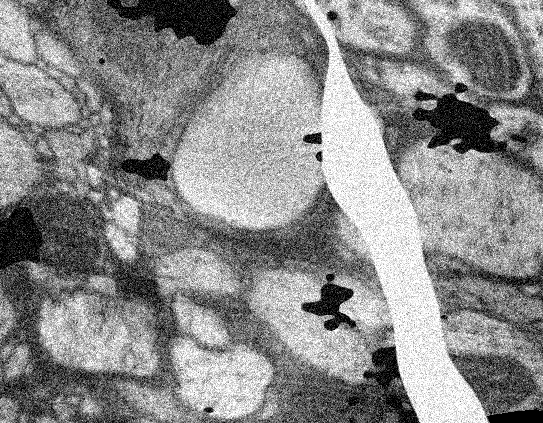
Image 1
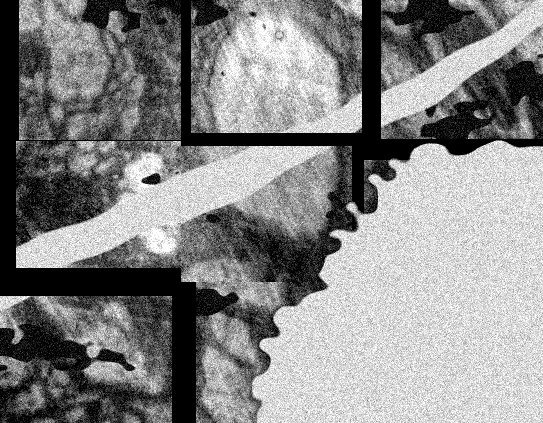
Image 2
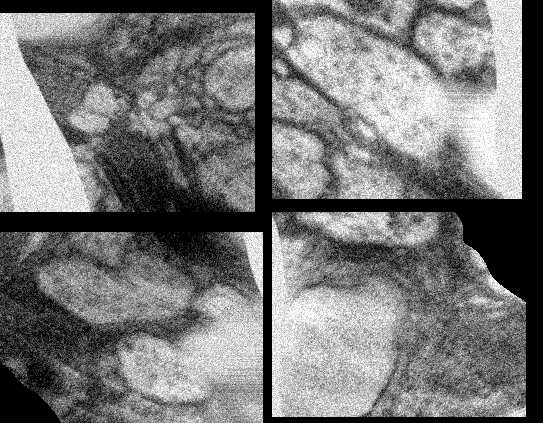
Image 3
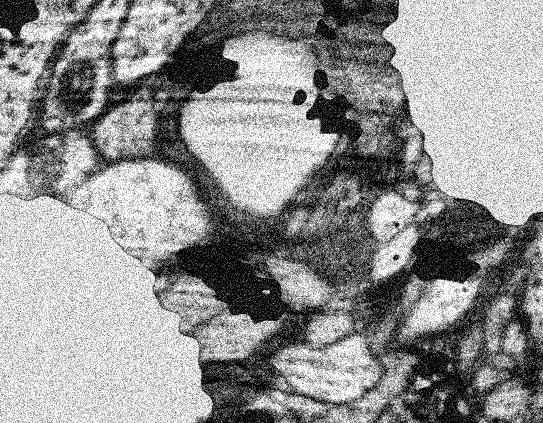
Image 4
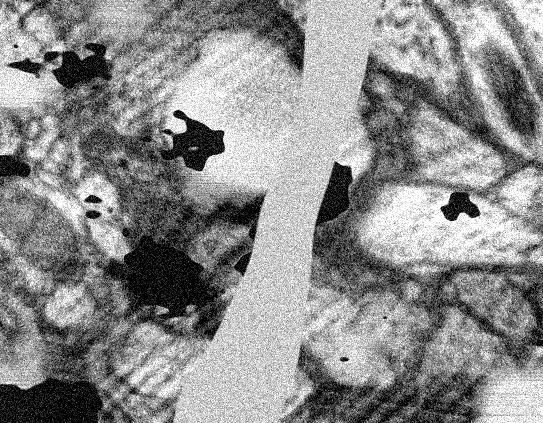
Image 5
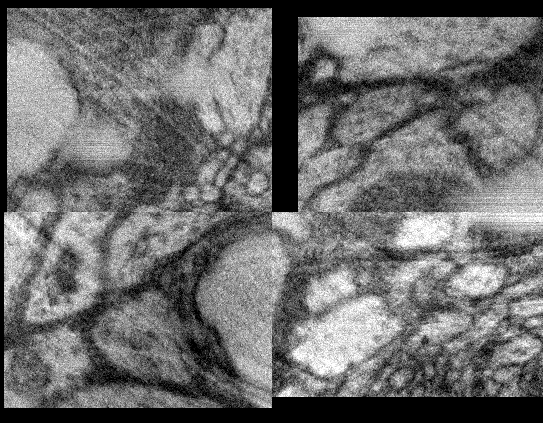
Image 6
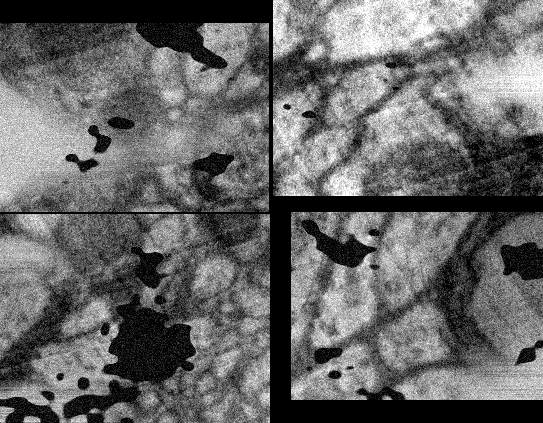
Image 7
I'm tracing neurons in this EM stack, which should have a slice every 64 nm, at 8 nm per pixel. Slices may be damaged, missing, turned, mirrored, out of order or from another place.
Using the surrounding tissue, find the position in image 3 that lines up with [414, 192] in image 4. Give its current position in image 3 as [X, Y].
[128, 104]

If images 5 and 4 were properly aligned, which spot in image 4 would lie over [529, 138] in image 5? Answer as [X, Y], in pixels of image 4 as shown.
[73, 111]

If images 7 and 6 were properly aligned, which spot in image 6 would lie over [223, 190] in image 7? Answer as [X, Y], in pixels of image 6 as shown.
[237, 206]

